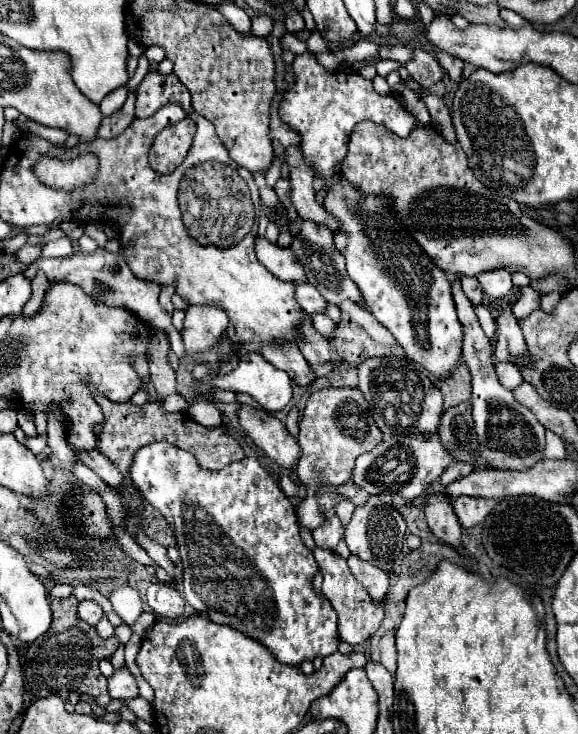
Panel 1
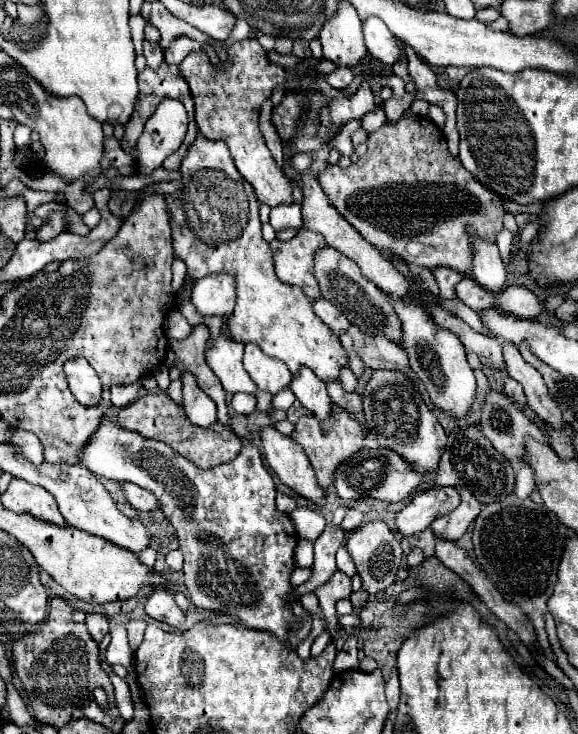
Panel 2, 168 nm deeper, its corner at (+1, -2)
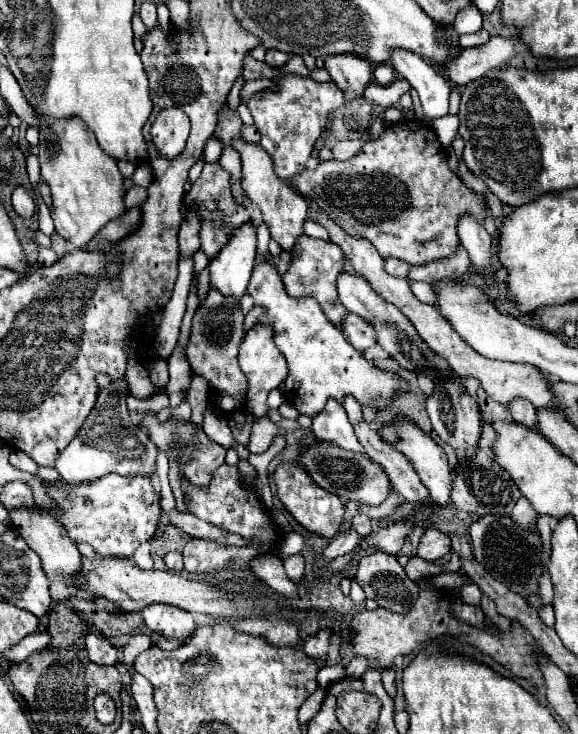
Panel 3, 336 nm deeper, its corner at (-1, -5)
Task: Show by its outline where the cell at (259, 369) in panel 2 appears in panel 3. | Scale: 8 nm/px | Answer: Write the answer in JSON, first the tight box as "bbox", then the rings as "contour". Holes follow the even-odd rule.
{"bbox":[239,323,287,419],"contour":[[[255,323],[253,329],[247,331],[241,349],[239,349],[239,365],[241,371],[247,375],[249,379],[249,391],[247,391],[247,409],[259,419],[263,415],[267,415],[269,407],[267,407],[267,393],[275,387],[279,387],[285,377],[287,377],[287,363],[285,357],[277,351],[275,343],[273,343],[273,329],[265,323]]]}

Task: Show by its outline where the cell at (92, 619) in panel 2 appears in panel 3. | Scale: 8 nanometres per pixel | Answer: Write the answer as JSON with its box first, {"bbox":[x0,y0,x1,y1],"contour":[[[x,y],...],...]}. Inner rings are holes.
{"bbox":[85,633,119,665],"contour":[[[95,633],[87,635],[85,649],[89,653],[89,659],[97,665],[117,665],[119,661],[117,649],[103,635],[95,635]]]}

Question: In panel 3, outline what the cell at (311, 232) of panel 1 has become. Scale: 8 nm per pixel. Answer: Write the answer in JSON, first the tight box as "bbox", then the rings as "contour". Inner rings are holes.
{"bbox":[337,273,457,379],"contour":[[[341,273],[339,281],[337,281],[337,291],[339,291],[339,299],[341,303],[349,309],[349,313],[361,315],[365,319],[371,321],[371,325],[375,327],[377,333],[377,343],[407,371],[413,373],[443,373],[443,377],[451,377],[455,379],[457,375],[453,373],[453,369],[449,367],[449,363],[445,363],[445,359],[439,359],[439,355],[435,355],[425,341],[419,337],[419,333],[415,331],[413,323],[391,303],[385,303],[375,291],[373,287],[367,283],[367,279],[353,275],[353,273]]]}

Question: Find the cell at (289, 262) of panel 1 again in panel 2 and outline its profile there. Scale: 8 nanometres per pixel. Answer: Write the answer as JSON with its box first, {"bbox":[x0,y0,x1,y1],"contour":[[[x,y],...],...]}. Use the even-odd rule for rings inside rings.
{"bbox":[269,228,325,300],"contour":[[[299,228],[293,240],[287,240],[287,242],[273,240],[269,244],[273,252],[277,278],[285,284],[299,286],[311,300],[321,296],[319,284],[315,282],[315,276],[313,276],[313,254],[321,246],[325,246],[323,236],[307,228]]]}

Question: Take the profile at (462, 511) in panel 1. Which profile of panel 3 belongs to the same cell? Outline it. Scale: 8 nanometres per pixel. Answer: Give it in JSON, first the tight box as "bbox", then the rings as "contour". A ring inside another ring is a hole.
{"bbox":[417,525,451,561],"contour":[[[431,525],[431,527],[425,529],[425,533],[419,541],[417,557],[425,559],[425,561],[437,561],[437,559],[441,559],[443,555],[449,553],[449,549],[451,549],[449,545],[451,545],[449,535]]]}

